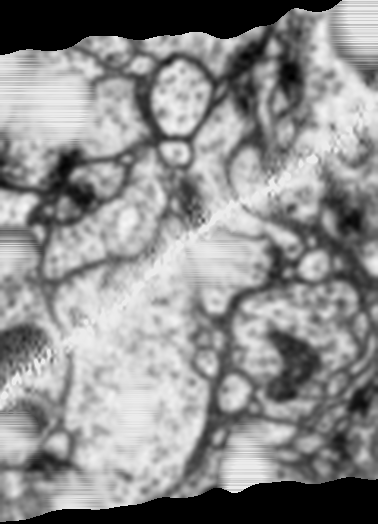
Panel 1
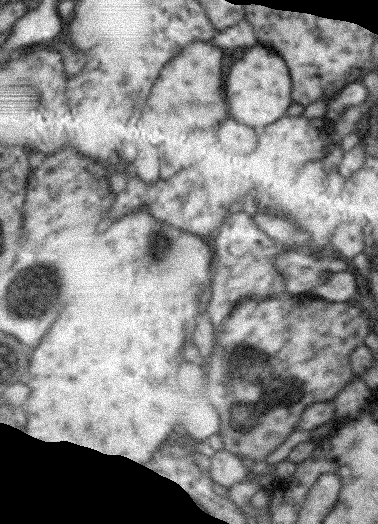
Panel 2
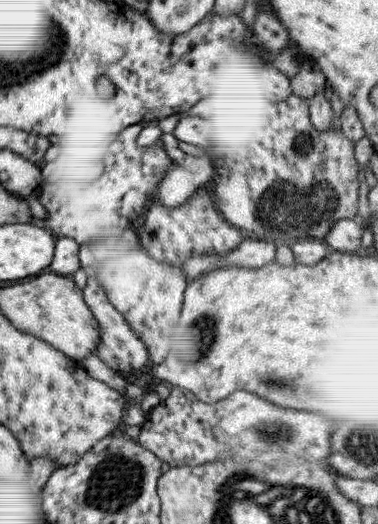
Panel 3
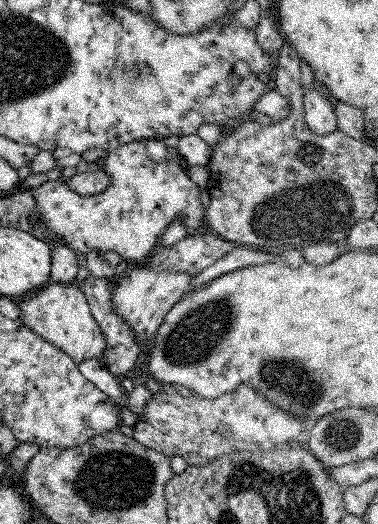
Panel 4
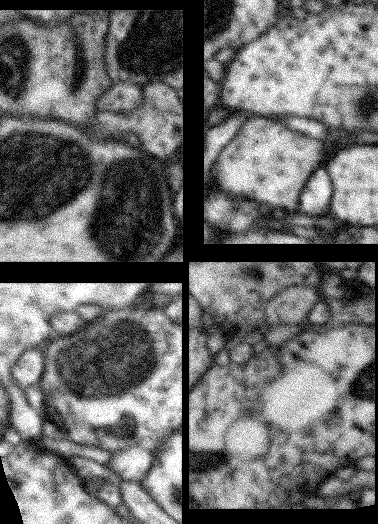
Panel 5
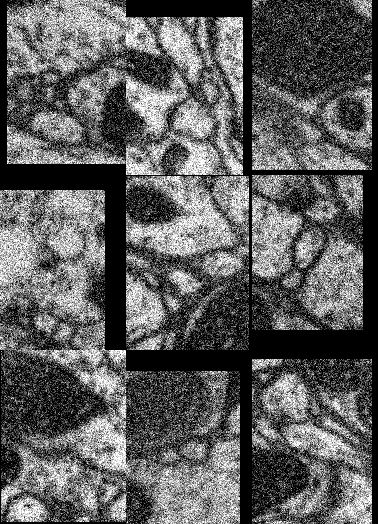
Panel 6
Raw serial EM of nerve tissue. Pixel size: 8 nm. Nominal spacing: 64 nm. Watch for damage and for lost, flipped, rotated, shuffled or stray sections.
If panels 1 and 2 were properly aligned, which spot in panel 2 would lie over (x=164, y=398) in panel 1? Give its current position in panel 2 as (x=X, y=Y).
(x=137, y=383)

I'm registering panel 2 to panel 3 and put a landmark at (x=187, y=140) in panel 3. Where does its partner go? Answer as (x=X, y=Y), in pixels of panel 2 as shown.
(x=330, y=276)

